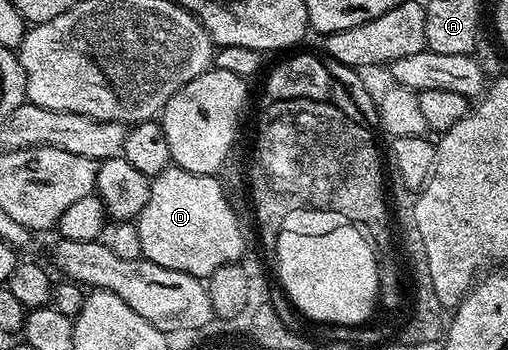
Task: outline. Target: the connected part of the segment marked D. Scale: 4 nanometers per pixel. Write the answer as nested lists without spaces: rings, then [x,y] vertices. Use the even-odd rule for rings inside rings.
[[[169,168],[152,181],[151,195],[137,219],[142,257],[200,280],[222,266],[238,263],[247,242],[230,204],[218,177]]]

